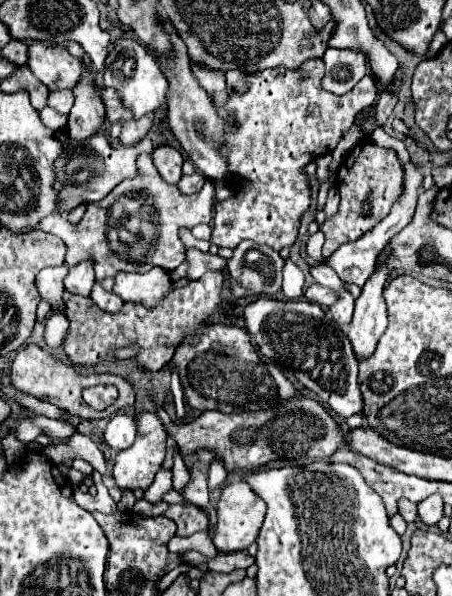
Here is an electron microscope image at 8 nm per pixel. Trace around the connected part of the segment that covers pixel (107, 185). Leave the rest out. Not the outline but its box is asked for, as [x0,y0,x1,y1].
[54,134,154,216]

